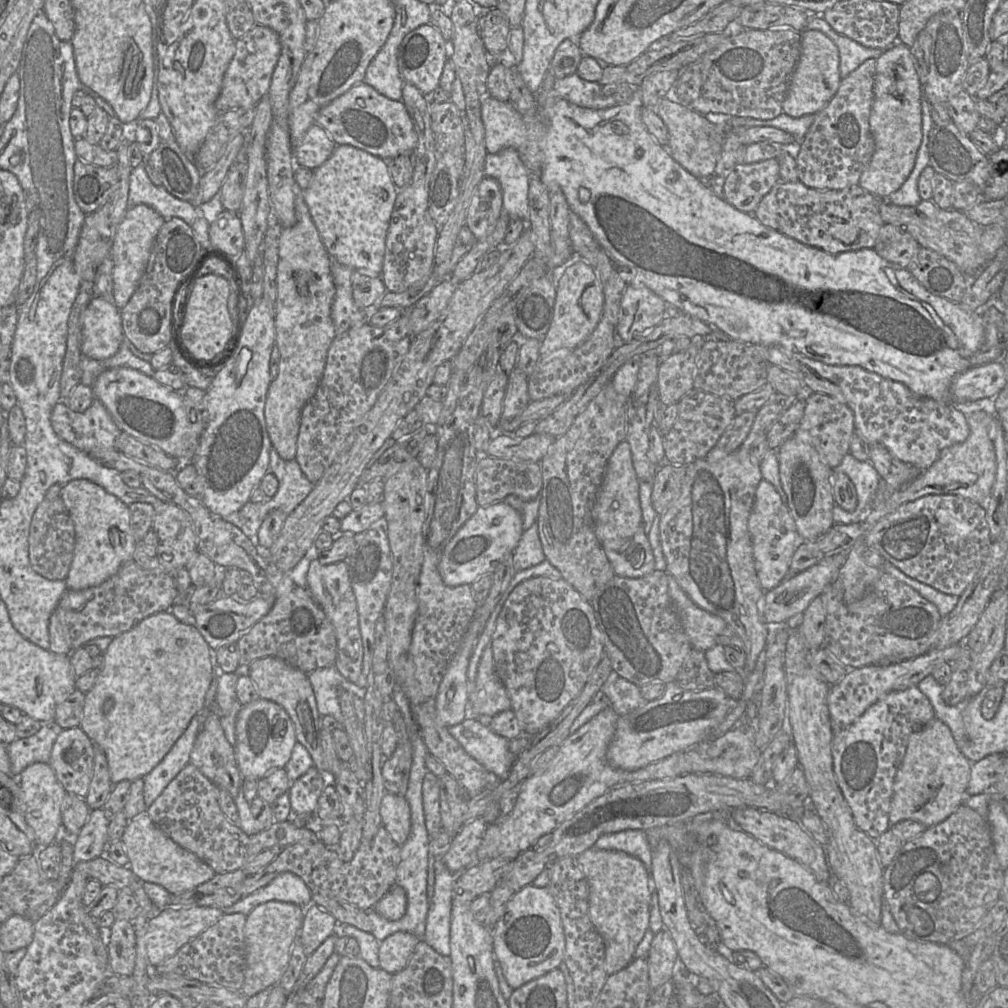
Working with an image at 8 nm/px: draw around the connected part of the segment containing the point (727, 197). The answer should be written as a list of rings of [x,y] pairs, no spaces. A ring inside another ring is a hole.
[[[776,158],[753,164],[739,163],[725,177],[722,198],[738,211],[753,214],[762,198],[779,180],[779,162]]]

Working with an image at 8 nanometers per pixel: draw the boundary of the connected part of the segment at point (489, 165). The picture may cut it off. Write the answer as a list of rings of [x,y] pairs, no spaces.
[[[505,148],[496,154],[487,154],[485,177],[498,181],[503,195],[503,212],[512,219],[529,221],[528,192],[530,175],[514,148]]]

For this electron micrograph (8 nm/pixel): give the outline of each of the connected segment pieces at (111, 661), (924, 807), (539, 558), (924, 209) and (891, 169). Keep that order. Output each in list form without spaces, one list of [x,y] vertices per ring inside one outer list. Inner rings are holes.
[[[169,611],[152,614],[138,622],[130,630],[114,637],[104,653],[104,662],[98,671],[93,687],[85,694],[81,729],[105,753],[111,782],[116,785],[122,780],[134,781],[144,778],[153,770],[170,751],[174,743],[185,732],[191,719],[205,708],[205,697],[213,679],[210,661],[210,647],[195,625],[185,624],[176,619]]]
[[[934,717],[922,729],[910,735],[905,756],[897,769],[889,822],[916,820],[927,828],[949,817],[967,796],[971,763],[958,749],[949,727]]]
[[[537,522],[523,532],[516,549],[513,551],[515,571],[522,571],[538,565],[546,559],[538,533]]]
[[[883,200],[879,207],[885,224],[904,228],[921,247],[931,249],[944,256],[965,274],[976,276],[986,265],[980,252],[981,228],[973,223],[963,211],[939,208],[932,200],[921,200],[916,206],[897,206]]]
[[[896,41],[877,59],[874,78],[874,99],[869,116],[869,128],[875,143],[874,154],[861,174],[858,185],[878,198],[887,198],[906,181],[914,168],[922,141],[922,87],[914,66],[910,47]]]

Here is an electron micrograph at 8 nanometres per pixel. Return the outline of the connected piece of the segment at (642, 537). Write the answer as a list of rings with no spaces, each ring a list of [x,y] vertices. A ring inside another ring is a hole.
[[[620,442],[608,459],[593,508],[594,529],[615,575],[639,578],[655,571],[655,558],[644,531],[639,499],[639,479],[632,463],[630,445]]]

